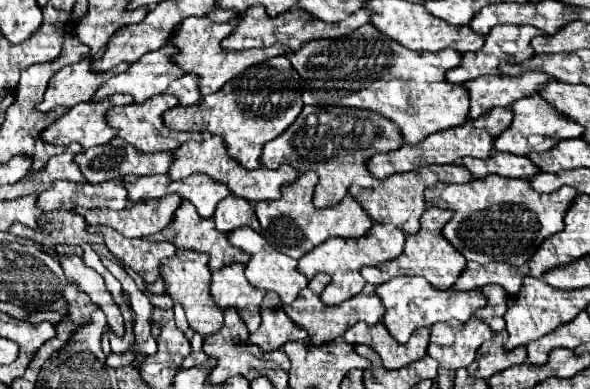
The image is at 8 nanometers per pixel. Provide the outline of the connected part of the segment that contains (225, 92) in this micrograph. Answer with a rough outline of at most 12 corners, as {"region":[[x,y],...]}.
{"region":[[287,56],[251,66],[193,106],[171,130],[211,132],[259,168],[265,142],[303,110]]}

